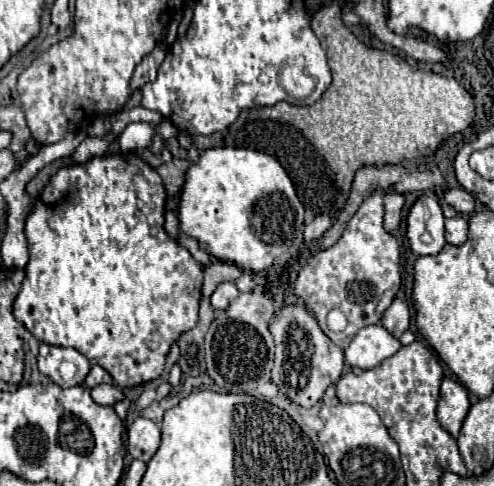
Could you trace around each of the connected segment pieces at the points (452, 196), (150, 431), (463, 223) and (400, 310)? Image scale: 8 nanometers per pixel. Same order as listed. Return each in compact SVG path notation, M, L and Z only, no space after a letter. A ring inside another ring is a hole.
M446 187L440 197L442 197L442 203L452 205L458 213L472 213L474 207L476 207L476 199L474 199L472 193L468 193L466 189Z
M138 417L130 427L128 427L128 453L134 459L140 459L148 463L156 449L160 447L160 429L156 423L150 419Z
M458 217L446 219L446 241L450 245L462 245L468 239L468 221Z
M394 299L394 303L384 311L382 325L392 333L392 335L402 335L410 327L410 309L406 299Z

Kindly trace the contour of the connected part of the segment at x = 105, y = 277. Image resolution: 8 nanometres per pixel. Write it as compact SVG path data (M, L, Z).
M114 153L114 155L96 155L90 157L86 163L74 163L58 169L56 175L48 181L42 189L40 197L34 201L32 211L26 219L26 239L28 239L28 253L30 261L26 265L26 277L22 281L22 289L14 301L14 317L26 325L26 329L42 343L48 345L62 345L74 347L82 355L90 359L90 363L104 367L118 387L134 387L146 381L158 379L166 353L170 345L190 327L198 323L198 301L200 301L200 287L202 287L202 265L194 261L190 251L182 247L176 239L172 239L164 229L164 207L166 207L166 189L162 177L152 169L142 157L134 153Z

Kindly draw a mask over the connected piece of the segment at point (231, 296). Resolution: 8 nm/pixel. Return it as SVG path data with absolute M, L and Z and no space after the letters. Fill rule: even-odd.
M226 281L226 283L220 283L218 287L216 287L216 291L212 293L212 297L210 297L210 301L212 301L212 307L214 309L226 309L228 305L230 305L230 301L234 301L236 297L238 297L238 289L236 289L236 285L232 283L232 281Z

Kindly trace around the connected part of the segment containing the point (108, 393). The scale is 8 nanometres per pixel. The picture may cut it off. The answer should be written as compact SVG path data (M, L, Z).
M98 385L92 389L92 399L98 403L98 405L116 405L118 401L124 401L124 393L114 387L114 385Z

